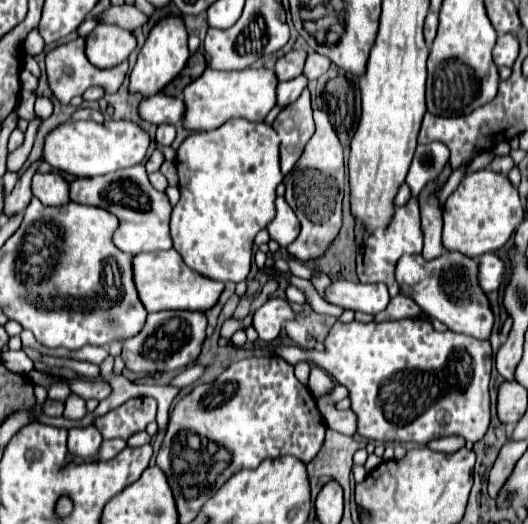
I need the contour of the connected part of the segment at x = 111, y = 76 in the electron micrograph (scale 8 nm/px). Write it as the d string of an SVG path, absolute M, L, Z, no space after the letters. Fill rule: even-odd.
M81 37L75 39L75 41L71 41L71 43L65 43L65 45L55 47L53 51L47 53L47 59L45 61L47 61L49 87L55 93L55 97L61 103L65 103L65 105L69 105L69 101L73 97L83 95L85 89L89 89L93 85L101 85L101 87L105 87L107 93L115 93L121 87L121 83L123 83L123 79L127 75L127 69L129 69L129 63L127 61L123 61L121 65L115 65L111 69L97 69L97 67L93 67L89 63L89 59L85 57L85 41Z

